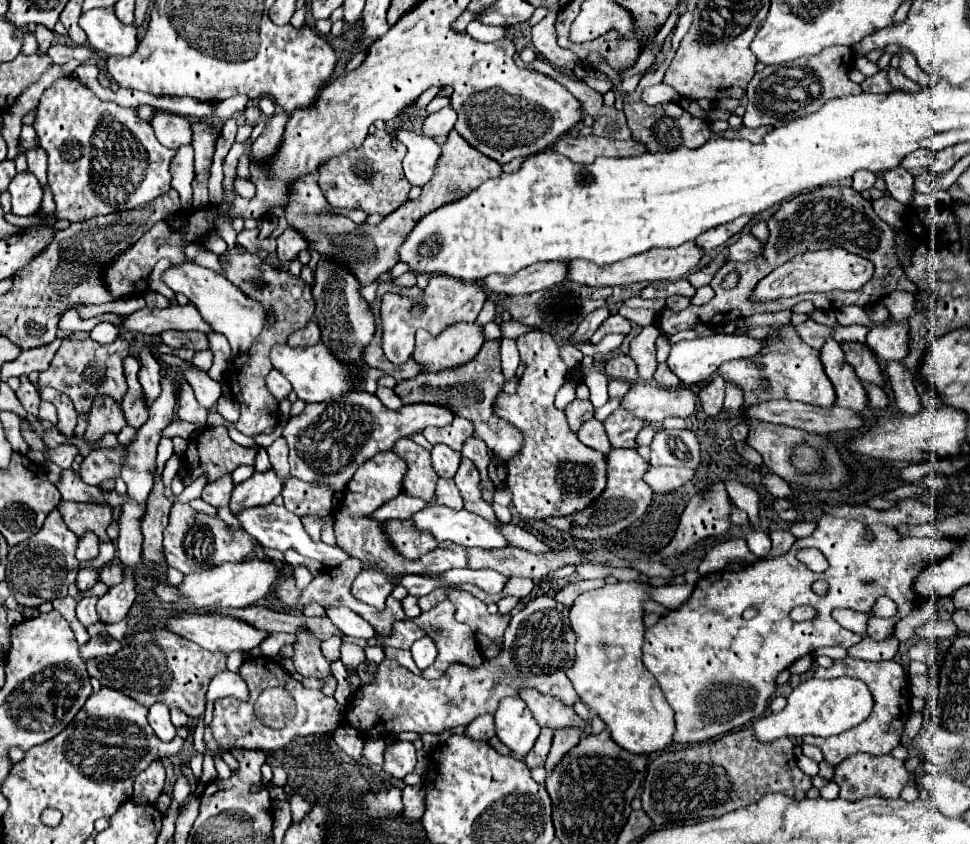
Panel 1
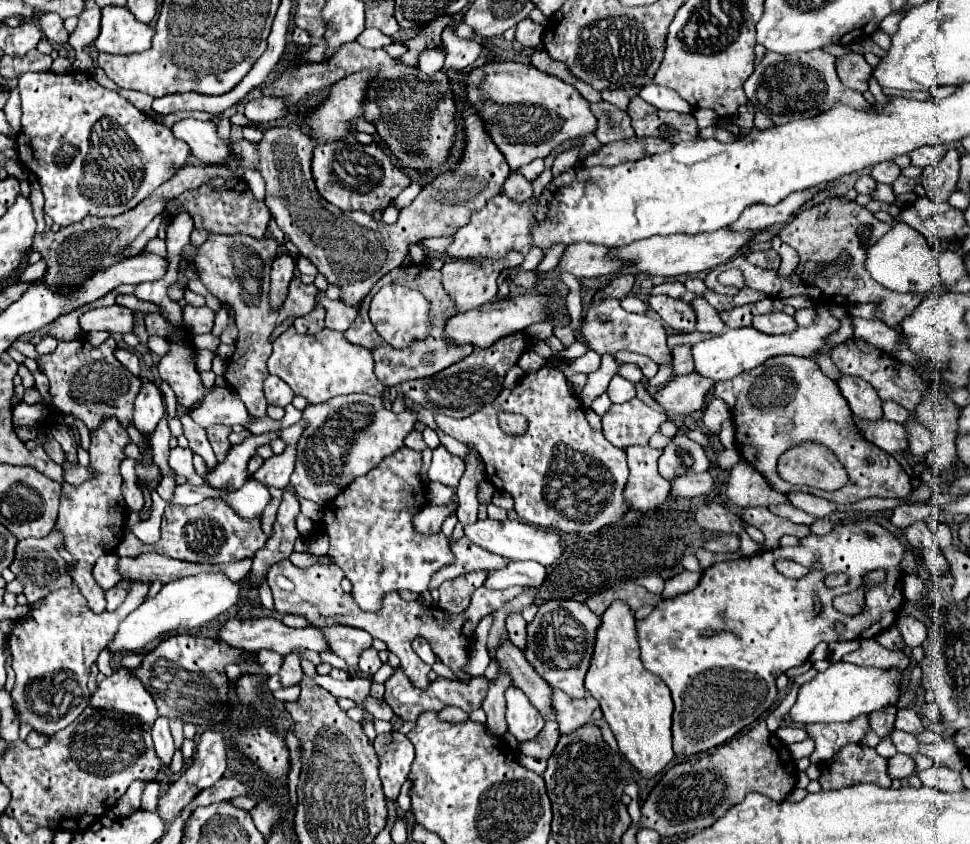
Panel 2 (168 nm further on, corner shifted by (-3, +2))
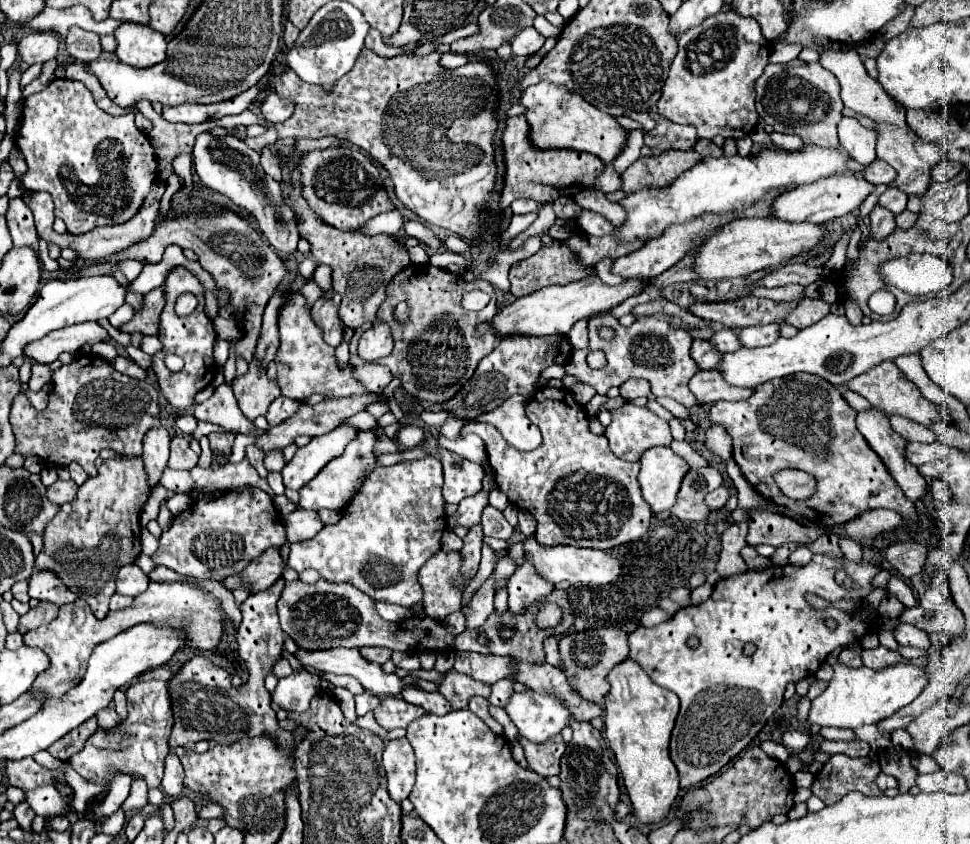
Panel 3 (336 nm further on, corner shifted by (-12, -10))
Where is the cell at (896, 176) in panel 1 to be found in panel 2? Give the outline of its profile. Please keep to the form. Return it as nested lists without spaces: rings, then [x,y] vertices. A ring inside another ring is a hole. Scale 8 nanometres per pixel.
[[[880,162],[870,170],[870,176],[876,182],[884,182],[884,184],[892,184],[894,178],[900,176],[900,168],[894,162]]]

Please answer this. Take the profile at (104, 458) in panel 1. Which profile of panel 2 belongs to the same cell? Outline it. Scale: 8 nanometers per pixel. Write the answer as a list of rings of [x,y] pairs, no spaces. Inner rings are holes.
[[[70,466],[64,470],[64,482],[66,484],[82,484],[90,476],[90,472],[84,466]]]

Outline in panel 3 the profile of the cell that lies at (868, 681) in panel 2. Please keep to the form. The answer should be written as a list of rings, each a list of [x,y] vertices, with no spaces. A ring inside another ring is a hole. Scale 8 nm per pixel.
[[[829,656],[827,662],[835,668],[835,676],[833,680],[829,680],[827,690],[811,702],[811,710],[807,716],[809,724],[853,728],[853,730],[865,724],[877,724],[879,720],[885,720],[903,706],[911,704],[927,686],[927,672],[911,664],[895,664],[877,672],[865,666],[861,668],[841,666],[835,656]]]

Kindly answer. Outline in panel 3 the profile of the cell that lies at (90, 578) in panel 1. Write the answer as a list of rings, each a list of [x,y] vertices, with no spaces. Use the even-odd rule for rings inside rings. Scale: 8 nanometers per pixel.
[[[127,564],[119,570],[115,584],[117,584],[117,594],[139,596],[141,592],[147,590],[149,578],[147,578],[147,574],[141,572],[141,568],[137,564]]]

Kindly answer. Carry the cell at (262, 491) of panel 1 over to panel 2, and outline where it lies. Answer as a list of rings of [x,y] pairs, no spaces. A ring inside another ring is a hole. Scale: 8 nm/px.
[[[296,444],[288,446],[282,454],[274,454],[272,458],[264,460],[264,464],[254,472],[256,480],[262,480],[266,486],[286,488],[290,484],[290,474],[294,472],[296,462]]]

